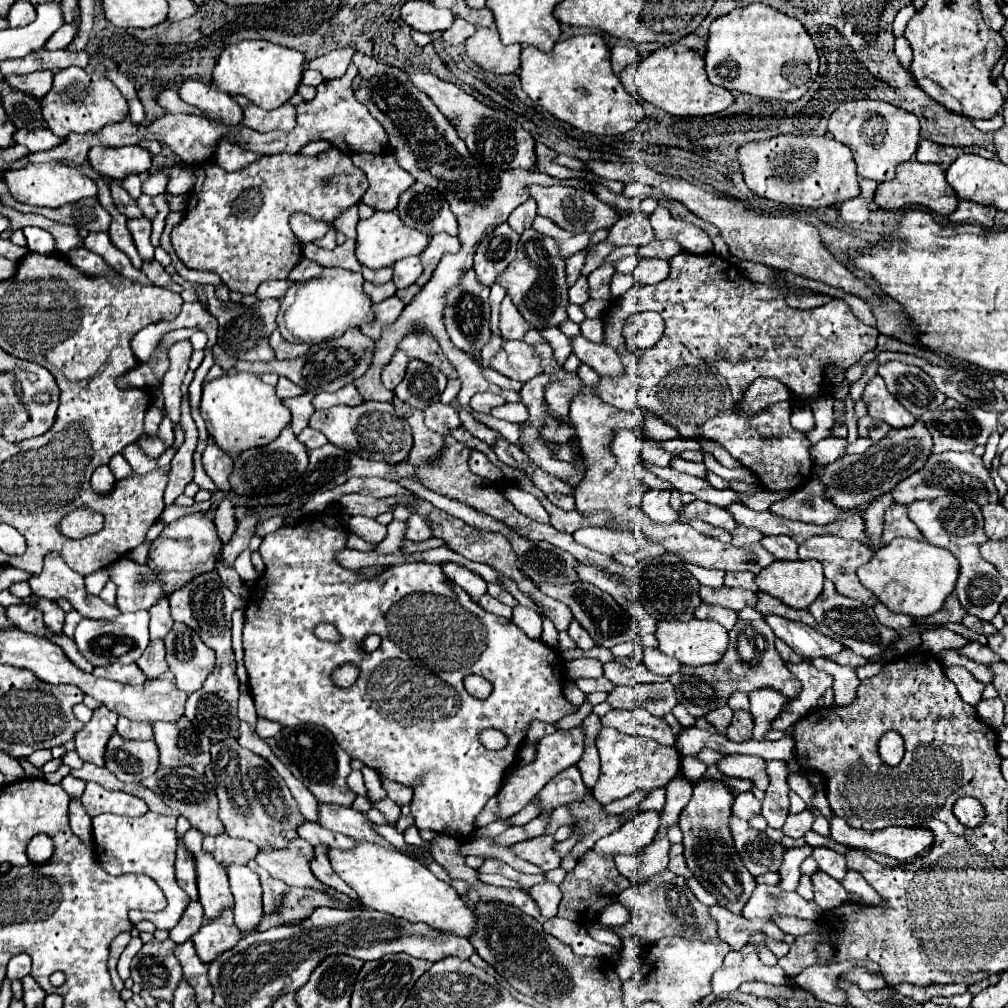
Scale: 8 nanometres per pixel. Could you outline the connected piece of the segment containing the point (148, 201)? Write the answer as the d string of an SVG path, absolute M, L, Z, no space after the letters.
M146 194L140 195L140 197L138 197L138 207L140 207L140 211L142 211L148 219L154 219L156 207L152 205L152 197L148 197Z

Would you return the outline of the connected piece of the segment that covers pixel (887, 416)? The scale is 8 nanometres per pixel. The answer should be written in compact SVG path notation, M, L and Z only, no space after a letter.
M874 375L862 393L862 401L868 407L868 415L886 421L890 427L908 427L916 421L886 389L884 379Z

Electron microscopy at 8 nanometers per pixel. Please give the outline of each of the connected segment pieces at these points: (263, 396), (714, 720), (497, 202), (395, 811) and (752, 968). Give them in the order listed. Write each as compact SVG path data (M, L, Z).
M228 371L204 385L200 413L214 443L220 445L220 449L230 457L236 457L246 449L272 443L292 419L288 407L284 407L276 397L276 389L272 385L262 383L260 377L252 373L238 371Z
M720 707L720 709L714 709L712 713L708 713L706 719L708 719L708 723L712 723L718 729L718 733L726 735L726 725L732 721L732 715L734 715L734 711L730 707Z
M356 53L352 63L358 67L358 75L362 77L360 87L354 91L356 99L366 101L372 117L378 119L378 123L382 123L382 127L390 139L390 147L392 147L390 153L396 157L400 167L406 169L408 173L412 173L416 177L416 181L426 183L428 187L436 187L436 191L440 191L448 199L450 209L458 217L458 223L460 223L458 239L462 243L462 247L456 255L442 257L432 279L424 285L424 289L416 295L416 299L404 307L400 319L396 319L396 323L392 323L392 327L384 327L384 335L380 335L380 339L376 341L372 367L368 367L368 371L360 379L356 379L354 387L360 391L364 401L392 401L394 393L382 385L380 373L382 373L384 365L390 363L390 359L398 347L398 341L406 333L410 333L414 327L424 327L438 339L446 357L450 359L450 363L458 371L458 379L462 381L462 389L458 393L458 401L462 405L462 409L458 411L460 415L470 413L470 397L478 391L492 391L492 393L502 395L506 401L518 401L520 397L516 391L504 391L496 385L490 385L484 379L478 365L472 359L468 359L464 353L460 353L460 349L452 347L448 333L444 329L444 321L442 321L444 291L454 287L456 283L460 283L464 269L472 267L472 257L476 253L480 239L484 239L484 235L492 233L494 227L504 223L508 219L508 215L530 197L528 185L534 185L534 183L536 185L568 185L568 187L584 189L590 193L594 193L594 189L588 181L578 181L578 179L560 181L560 179L552 179L550 175L544 175L540 171L526 171L526 169L494 171L484 165L480 167L480 163L468 153L464 141L456 135L456 131L448 123L448 119L440 113L440 109L432 103L432 99L428 99L428 95L424 95L420 89L414 87L414 83L408 79L406 71L378 63L376 59L366 57L362 53Z
M386 797L382 801L372 801L372 807L376 807L386 817L386 823L388 825L396 827L396 821L400 819L400 807L392 799Z
M746 945L740 951L730 951L722 967L712 977L712 993L722 995L737 990L744 981L764 981L772 985L786 985L788 979L784 971L774 965L768 967L760 961L758 949Z

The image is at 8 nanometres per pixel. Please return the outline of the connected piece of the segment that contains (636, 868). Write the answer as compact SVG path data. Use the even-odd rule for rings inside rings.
M654 839L636 855L616 855L614 863L620 875L624 875L630 883L644 883L646 877L660 875L668 865L668 849L670 841Z

